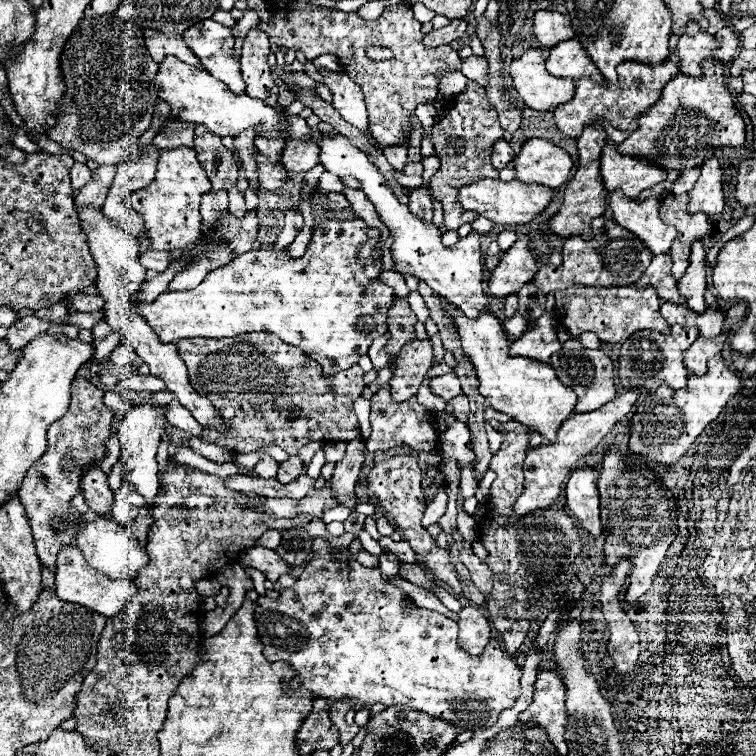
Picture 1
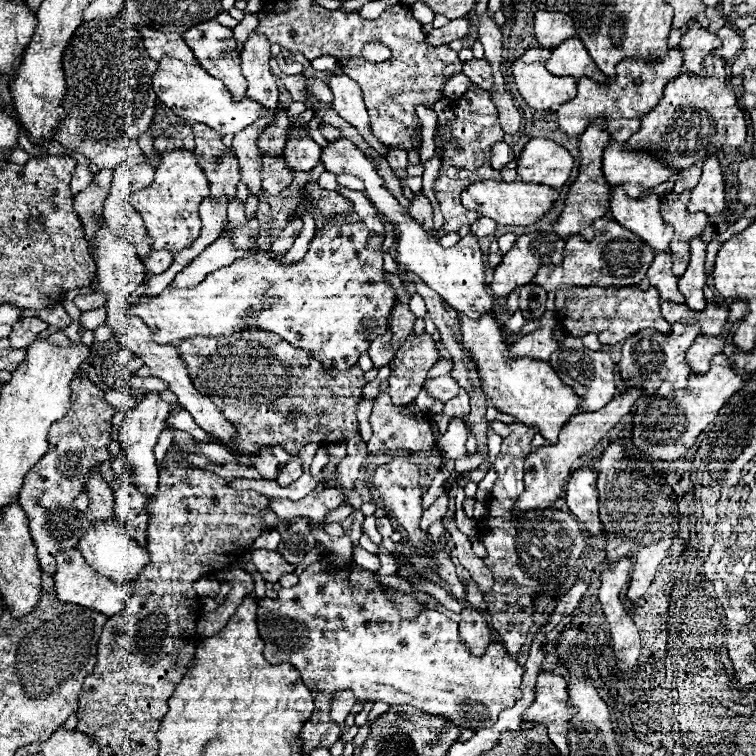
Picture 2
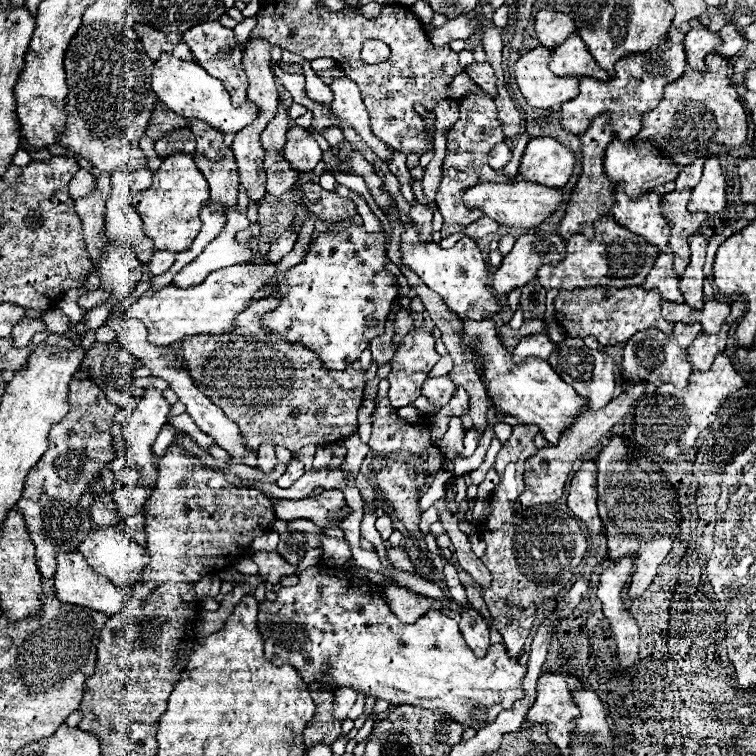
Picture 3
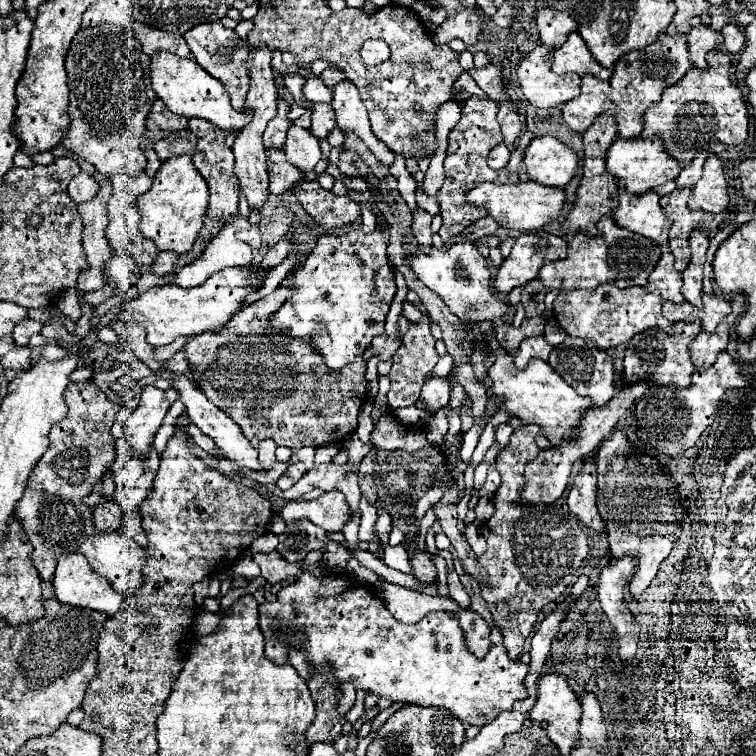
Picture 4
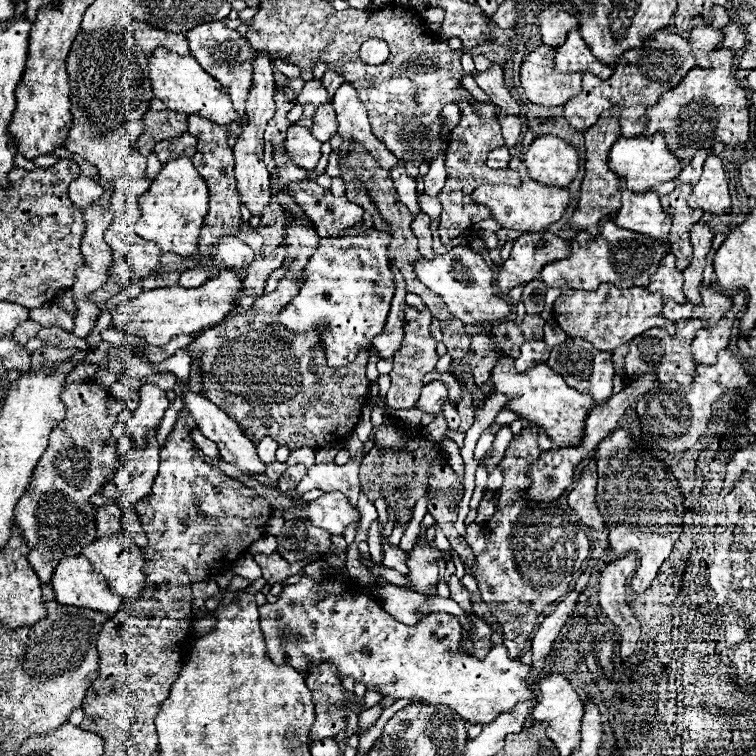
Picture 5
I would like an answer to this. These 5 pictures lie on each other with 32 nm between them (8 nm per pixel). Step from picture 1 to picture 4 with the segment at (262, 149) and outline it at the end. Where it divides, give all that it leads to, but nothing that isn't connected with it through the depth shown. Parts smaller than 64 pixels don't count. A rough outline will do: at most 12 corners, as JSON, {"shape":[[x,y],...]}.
{"shape":[[278,94],[278,114],[264,132],[266,148],[282,148],[290,104]]}

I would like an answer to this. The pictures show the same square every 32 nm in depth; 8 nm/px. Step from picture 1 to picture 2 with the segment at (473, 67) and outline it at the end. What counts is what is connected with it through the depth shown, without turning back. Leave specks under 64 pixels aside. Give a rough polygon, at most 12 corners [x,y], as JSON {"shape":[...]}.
{"shape":[[486,60],[464,64],[466,74],[482,90],[492,90],[494,78]]}

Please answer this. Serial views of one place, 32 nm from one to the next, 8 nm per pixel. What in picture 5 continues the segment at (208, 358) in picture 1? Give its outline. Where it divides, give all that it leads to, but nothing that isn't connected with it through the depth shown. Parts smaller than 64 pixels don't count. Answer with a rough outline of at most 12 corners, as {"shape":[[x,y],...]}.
{"shape":[[288,214],[276,290],[188,346],[254,444],[324,448],[358,424],[370,354],[278,324],[320,242]]}

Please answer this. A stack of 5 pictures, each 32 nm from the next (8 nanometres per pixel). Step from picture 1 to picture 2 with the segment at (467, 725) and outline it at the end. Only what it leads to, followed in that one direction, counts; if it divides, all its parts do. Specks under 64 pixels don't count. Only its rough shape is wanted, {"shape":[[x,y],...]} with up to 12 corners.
{"shape":[[324,554],[258,600],[268,662],[310,690],[478,730],[522,696],[502,644],[400,620]]}

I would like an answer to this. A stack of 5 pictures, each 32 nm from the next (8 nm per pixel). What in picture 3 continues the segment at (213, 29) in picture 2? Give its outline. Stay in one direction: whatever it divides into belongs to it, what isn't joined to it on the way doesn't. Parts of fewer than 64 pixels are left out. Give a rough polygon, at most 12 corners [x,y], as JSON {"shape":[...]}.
{"shape":[[204,22],[184,32],[196,62],[246,102],[248,78],[232,28]]}

